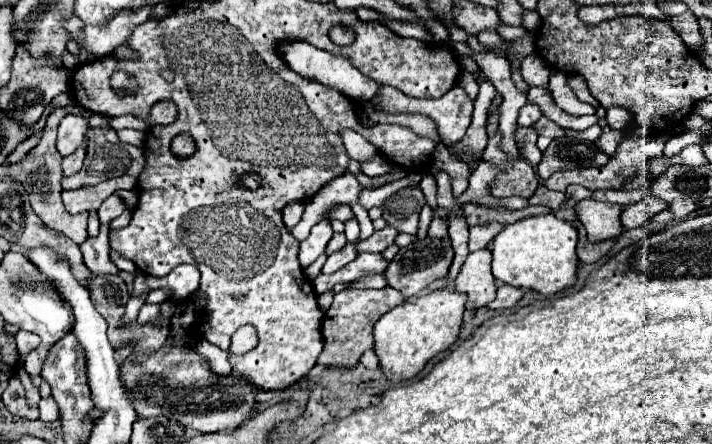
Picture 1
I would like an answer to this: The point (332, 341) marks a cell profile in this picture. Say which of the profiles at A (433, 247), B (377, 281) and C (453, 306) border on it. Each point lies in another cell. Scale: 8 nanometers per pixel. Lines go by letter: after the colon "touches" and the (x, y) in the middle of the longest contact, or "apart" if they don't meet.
A: touches (398, 291)
B: touches (369, 288)
C: touches (380, 317)

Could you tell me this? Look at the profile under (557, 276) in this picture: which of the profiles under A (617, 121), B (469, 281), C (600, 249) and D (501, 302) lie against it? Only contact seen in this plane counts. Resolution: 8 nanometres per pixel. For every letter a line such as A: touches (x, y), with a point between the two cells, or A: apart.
A: apart
B: touches (490, 265)
C: touches (577, 242)
D: touches (512, 285)

